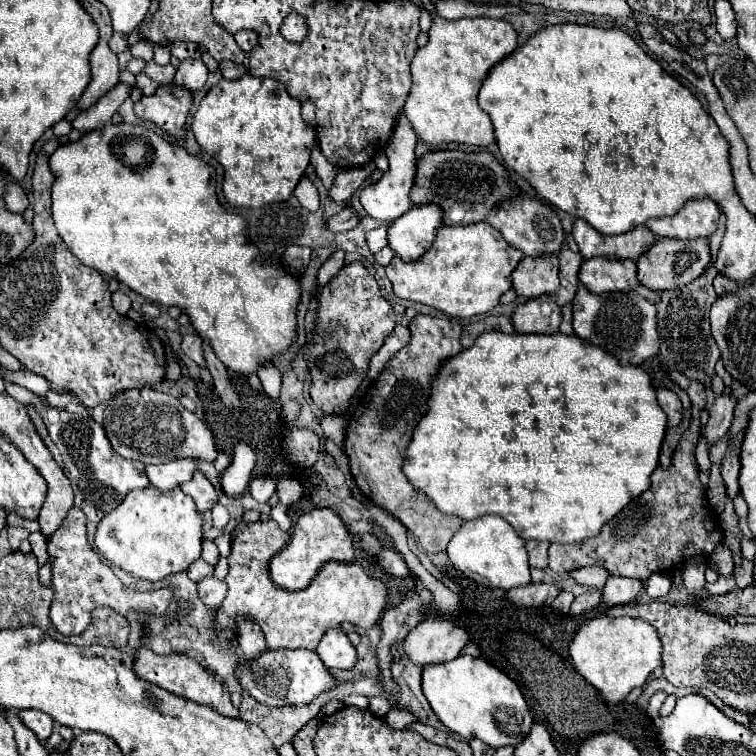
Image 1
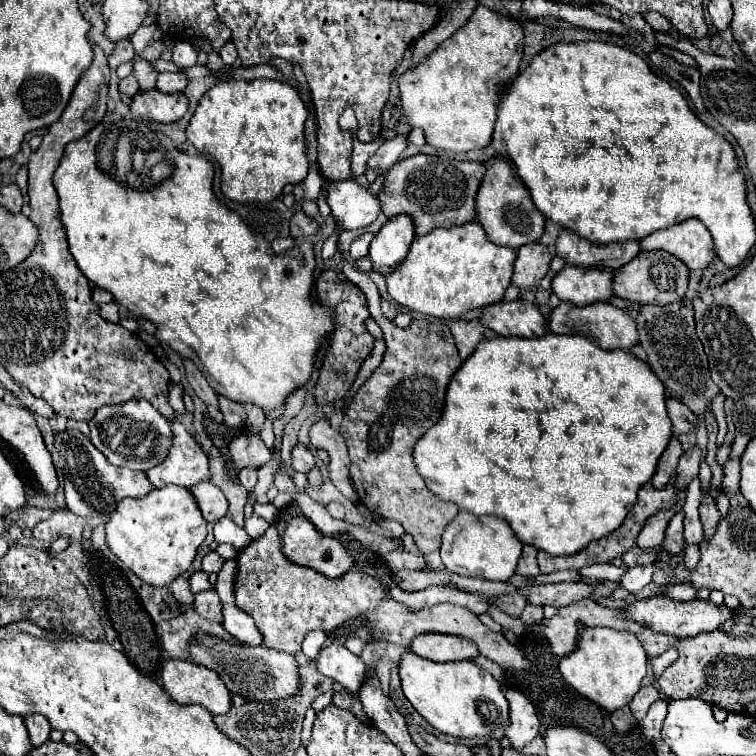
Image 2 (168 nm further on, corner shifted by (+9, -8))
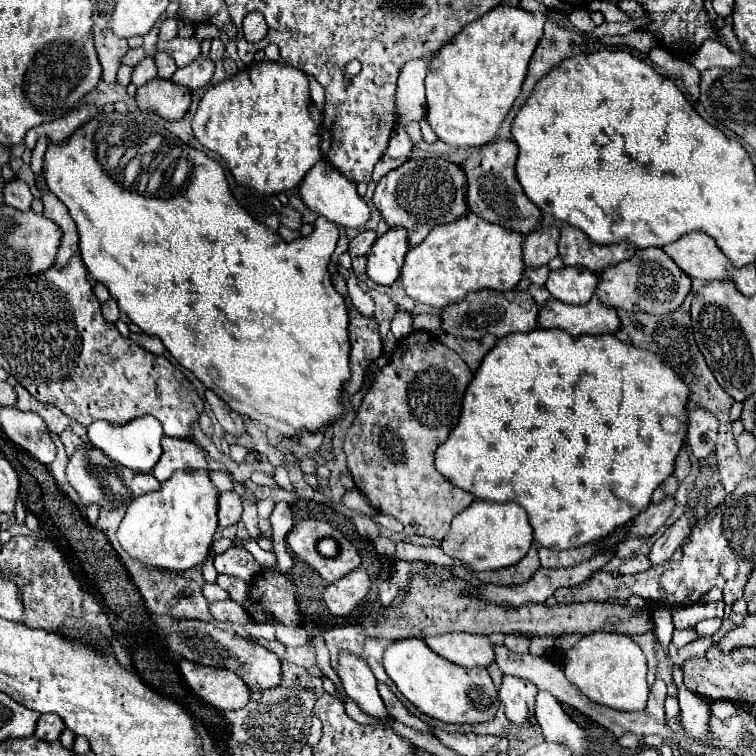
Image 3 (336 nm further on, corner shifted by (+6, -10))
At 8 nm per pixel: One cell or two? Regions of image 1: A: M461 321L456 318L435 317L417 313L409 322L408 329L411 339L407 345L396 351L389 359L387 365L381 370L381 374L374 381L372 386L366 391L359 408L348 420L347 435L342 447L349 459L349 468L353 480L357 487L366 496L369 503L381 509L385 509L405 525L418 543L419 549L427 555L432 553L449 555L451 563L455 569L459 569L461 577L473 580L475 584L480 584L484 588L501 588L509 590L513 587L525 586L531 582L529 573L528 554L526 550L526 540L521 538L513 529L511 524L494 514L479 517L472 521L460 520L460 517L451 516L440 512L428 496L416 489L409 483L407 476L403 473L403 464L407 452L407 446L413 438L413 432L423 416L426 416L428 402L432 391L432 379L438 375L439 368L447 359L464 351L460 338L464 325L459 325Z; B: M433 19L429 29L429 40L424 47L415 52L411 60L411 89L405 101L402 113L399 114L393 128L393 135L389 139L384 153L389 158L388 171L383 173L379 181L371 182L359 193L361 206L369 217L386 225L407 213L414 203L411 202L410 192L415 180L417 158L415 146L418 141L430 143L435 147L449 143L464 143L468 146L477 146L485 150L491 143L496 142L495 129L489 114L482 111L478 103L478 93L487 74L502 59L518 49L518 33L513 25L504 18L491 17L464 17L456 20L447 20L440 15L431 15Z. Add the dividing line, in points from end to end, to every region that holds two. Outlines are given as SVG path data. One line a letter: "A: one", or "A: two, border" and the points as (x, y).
A: two, border (464, 522), (448, 541), (444, 553)
B: two, border (402, 112), (410, 125), (420, 139)

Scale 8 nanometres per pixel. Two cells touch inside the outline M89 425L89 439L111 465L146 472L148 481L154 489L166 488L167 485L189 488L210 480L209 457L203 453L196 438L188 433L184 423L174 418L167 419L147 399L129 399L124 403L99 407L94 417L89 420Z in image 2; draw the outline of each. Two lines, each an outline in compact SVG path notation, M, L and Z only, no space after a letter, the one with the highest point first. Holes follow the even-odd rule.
M129 399L124 403L99 407L89 420L89 439L111 465L131 471L148 472L166 459L173 445L171 420L164 417L147 399Z
M174 418L171 423L173 445L163 463L146 472L148 481L154 489L167 485L189 488L203 481L209 482L209 457L203 453L196 438L188 433L184 423Z

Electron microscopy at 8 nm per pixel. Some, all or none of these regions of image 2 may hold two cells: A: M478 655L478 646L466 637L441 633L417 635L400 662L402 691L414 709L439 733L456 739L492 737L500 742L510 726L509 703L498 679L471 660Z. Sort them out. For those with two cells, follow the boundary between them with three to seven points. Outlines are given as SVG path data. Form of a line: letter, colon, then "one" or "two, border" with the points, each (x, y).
A: two, border (409, 652), (411, 651), (418, 657), (422, 656), (435, 662), (470, 660)

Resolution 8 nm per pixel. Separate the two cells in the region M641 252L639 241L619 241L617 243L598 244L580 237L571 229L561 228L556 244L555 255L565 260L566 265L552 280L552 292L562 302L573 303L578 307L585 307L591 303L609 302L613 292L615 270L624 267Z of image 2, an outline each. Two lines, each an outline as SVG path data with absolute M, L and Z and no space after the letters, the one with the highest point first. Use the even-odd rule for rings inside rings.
M561 228L556 244L555 255L565 260L566 264L577 265L579 267L598 267L618 270L641 252L639 241L619 241L617 243L598 244L588 241L585 237L580 237L577 232L571 229Z
M566 264L552 280L552 292L562 302L585 307L591 303L609 302L613 292L615 270L579 267Z

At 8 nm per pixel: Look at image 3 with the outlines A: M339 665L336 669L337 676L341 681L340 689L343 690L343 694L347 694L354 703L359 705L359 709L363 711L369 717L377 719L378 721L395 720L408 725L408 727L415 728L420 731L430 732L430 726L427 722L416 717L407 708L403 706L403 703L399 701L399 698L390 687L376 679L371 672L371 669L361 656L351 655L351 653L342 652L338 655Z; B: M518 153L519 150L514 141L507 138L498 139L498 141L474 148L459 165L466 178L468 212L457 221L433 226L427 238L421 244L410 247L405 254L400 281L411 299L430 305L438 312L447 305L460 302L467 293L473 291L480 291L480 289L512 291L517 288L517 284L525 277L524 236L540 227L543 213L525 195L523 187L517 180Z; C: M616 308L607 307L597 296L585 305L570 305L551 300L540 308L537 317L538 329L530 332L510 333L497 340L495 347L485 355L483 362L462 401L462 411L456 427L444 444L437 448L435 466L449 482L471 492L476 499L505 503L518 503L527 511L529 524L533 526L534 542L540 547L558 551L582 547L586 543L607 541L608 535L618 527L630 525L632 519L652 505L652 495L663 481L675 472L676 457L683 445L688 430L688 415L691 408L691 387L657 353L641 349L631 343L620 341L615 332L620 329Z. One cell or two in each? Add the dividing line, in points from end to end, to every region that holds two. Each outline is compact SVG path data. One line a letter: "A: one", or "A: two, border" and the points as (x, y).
A: two, border (378, 681), (376, 683), (377, 690), (387, 714), (392, 719)
B: two, border (468, 212), (474, 212), (484, 220), (499, 224), (506, 229), (517, 230), (524, 235)
C: two, border (538, 328), (560, 328), (572, 336), (597, 335), (607, 332), (614, 334)

